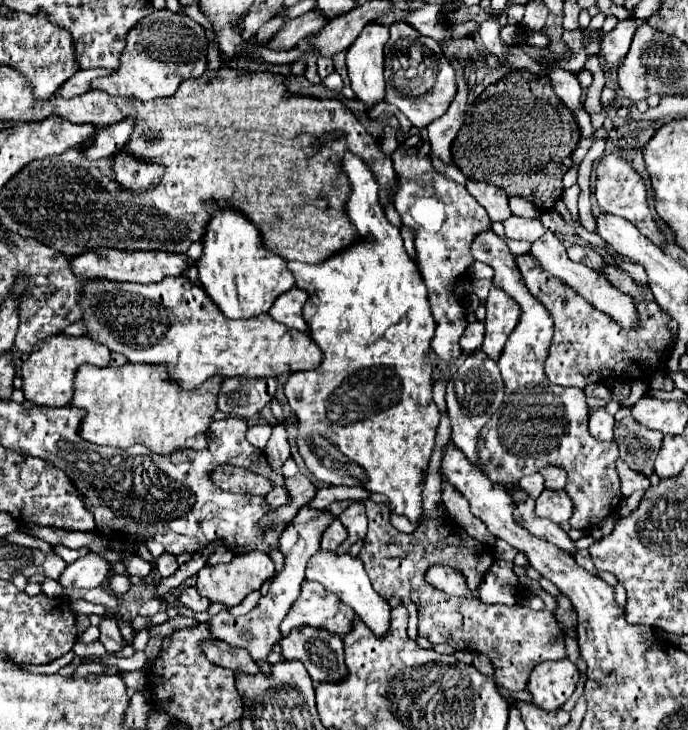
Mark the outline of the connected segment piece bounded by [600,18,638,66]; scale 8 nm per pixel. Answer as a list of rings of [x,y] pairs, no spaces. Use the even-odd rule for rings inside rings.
[[[628,18],[624,22],[618,22],[612,32],[604,34],[600,56],[606,60],[608,66],[620,64],[624,60],[624,56],[628,54],[628,48],[630,48],[630,42],[632,42],[632,36],[634,36],[636,28],[638,28],[636,22],[632,18]]]

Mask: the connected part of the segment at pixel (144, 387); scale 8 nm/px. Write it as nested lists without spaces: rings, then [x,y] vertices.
[[[128,362],[122,368],[82,364],[74,380],[72,406],[88,412],[82,420],[82,438],[92,444],[112,448],[142,444],[154,454],[170,454],[178,448],[206,446],[212,416],[218,410],[222,380],[222,376],[212,376],[196,390],[184,390],[170,378],[166,364],[150,366]]]

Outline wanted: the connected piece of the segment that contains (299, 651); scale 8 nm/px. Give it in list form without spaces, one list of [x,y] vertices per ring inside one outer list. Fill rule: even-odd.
[[[300,626],[296,638],[278,640],[286,660],[300,660],[314,682],[332,682],[346,676],[342,638],[314,626]]]

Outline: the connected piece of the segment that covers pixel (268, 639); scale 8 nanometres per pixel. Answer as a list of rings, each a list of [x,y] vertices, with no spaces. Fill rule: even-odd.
[[[304,506],[300,510],[300,514],[294,518],[292,526],[286,526],[286,530],[280,534],[280,550],[284,554],[284,568],[282,568],[280,574],[274,576],[268,594],[260,598],[258,606],[244,616],[232,616],[228,610],[222,610],[220,614],[216,614],[208,620],[210,634],[214,638],[230,642],[232,646],[246,648],[250,652],[250,656],[254,658],[254,662],[260,666],[262,672],[270,672],[270,664],[266,662],[266,656],[272,650],[272,646],[276,644],[276,640],[280,638],[280,622],[286,616],[288,608],[292,606],[294,598],[298,598],[300,586],[304,582],[306,564],[320,550],[320,536],[332,520],[334,518],[328,512],[312,510],[312,508]]]

